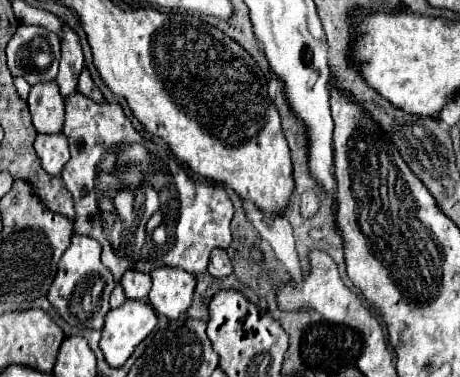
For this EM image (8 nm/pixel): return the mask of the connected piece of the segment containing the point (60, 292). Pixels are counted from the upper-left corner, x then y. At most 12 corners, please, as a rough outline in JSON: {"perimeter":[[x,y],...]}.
{"perimeter":[[73,234],[49,302],[67,324],[101,330],[115,280],[101,244]]}

